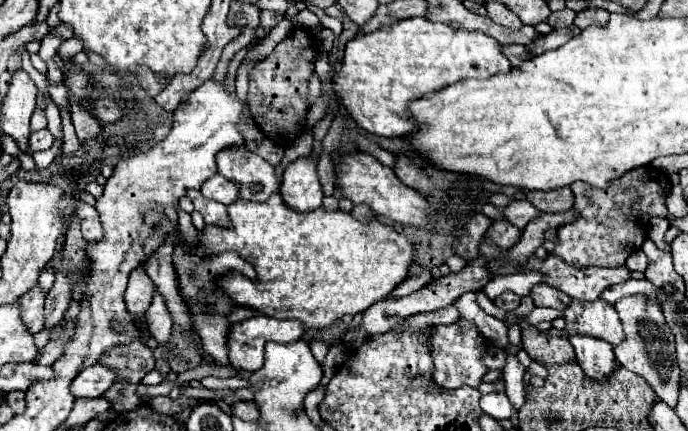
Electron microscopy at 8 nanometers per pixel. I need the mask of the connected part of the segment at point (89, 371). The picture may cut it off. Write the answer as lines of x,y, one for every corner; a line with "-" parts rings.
94,364
84,368
70,384
70,392
76,398
100,398
118,380
118,372
106,368
104,364

